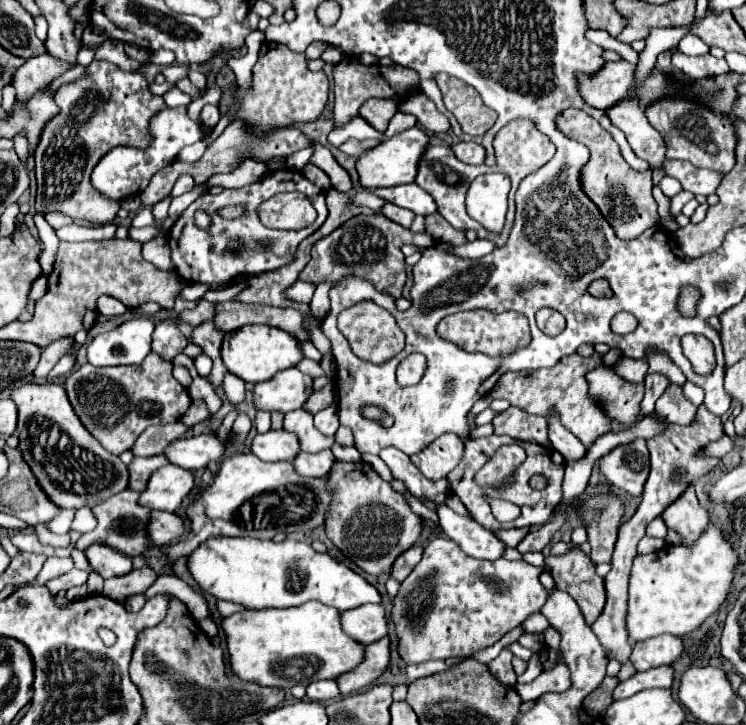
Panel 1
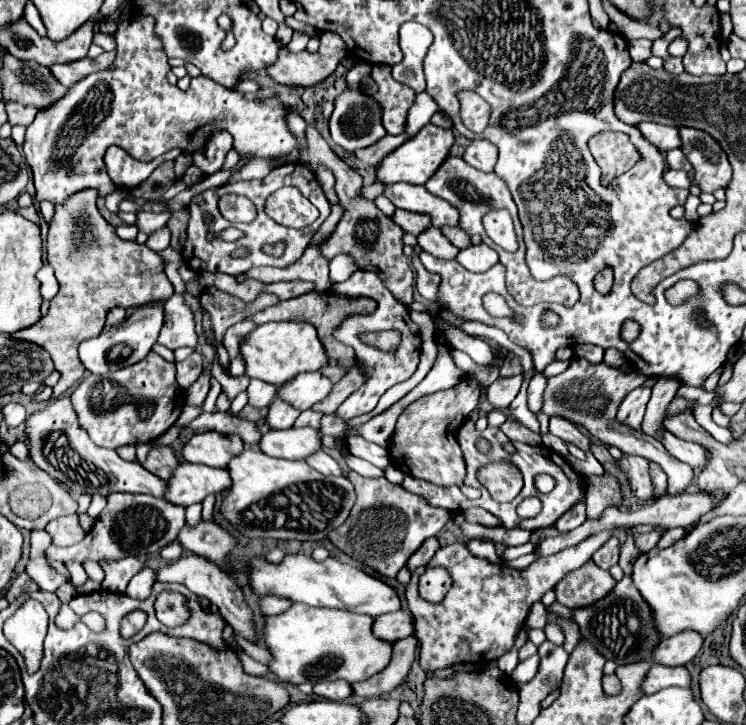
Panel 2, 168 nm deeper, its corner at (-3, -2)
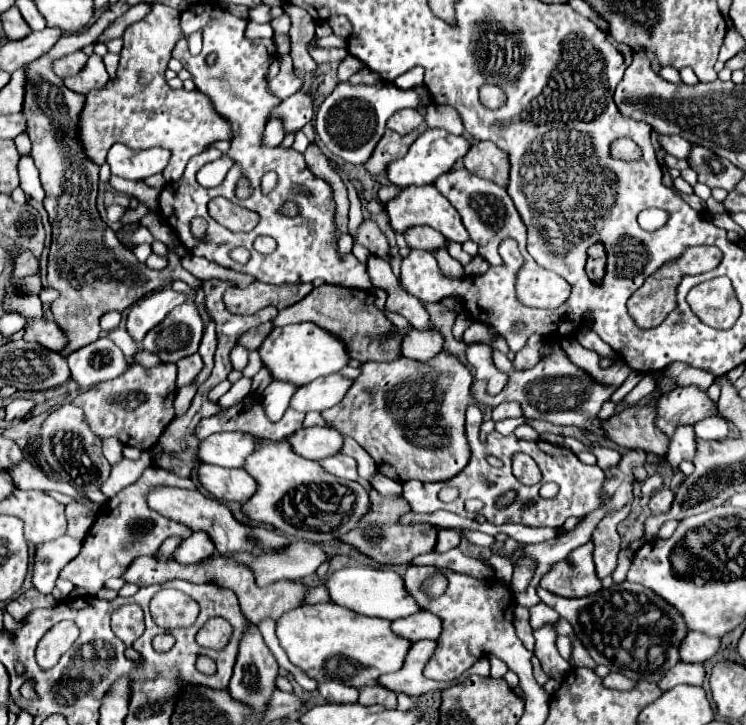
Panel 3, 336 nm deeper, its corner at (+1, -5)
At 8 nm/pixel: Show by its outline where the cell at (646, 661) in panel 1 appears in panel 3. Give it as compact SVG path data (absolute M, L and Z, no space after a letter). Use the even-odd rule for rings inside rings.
M690 632L680 646L682 662L706 662L720 648L720 638L712 638L702 632Z

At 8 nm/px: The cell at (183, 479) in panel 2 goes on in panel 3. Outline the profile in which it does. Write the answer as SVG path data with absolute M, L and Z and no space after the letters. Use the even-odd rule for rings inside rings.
M202 464L198 468L202 488L222 502L246 502L256 492L256 480L244 468L222 468Z

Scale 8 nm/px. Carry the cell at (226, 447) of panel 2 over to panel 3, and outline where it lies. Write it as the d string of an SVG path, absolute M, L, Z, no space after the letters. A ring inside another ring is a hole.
M218 432L200 442L202 462L226 468L242 468L248 454L256 450L256 438L248 432Z

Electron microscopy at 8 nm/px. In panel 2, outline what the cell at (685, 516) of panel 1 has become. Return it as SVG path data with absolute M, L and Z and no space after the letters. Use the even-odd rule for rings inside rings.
M574 359L574 363L560 375L550 377L546 391L544 391L544 413L548 417L552 415L560 415L566 417L578 425L582 425L584 429L588 429L590 435L594 435L596 439L600 439L606 445L616 445L618 449L622 449L622 453L636 453L642 455L650 461L656 461L668 475L668 493L674 495L682 495L686 491L686 487L690 485L690 481L694 479L694 469L678 459L674 459L660 441L656 441L650 435L644 435L642 431L632 431L632 427L620 423L616 419L616 411L624 399L624 395L628 395L628 391L640 387L646 383L646 375L640 375L638 371L622 371L616 367L610 367L606 363L590 363L586 359Z

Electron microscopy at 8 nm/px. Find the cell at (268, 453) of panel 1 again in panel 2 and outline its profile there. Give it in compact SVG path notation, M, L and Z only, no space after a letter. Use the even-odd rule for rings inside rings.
M304 427L304 429L286 429L286 431L270 431L266 433L258 447L272 457L280 459L290 459L290 461L302 461L314 451L320 449L320 437L314 429Z

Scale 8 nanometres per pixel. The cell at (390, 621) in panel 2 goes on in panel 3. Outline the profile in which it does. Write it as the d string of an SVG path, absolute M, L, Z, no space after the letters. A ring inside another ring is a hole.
M418 612L408 618L400 618L392 622L392 630L412 642L418 640L438 640L440 638L440 618L432 612Z

